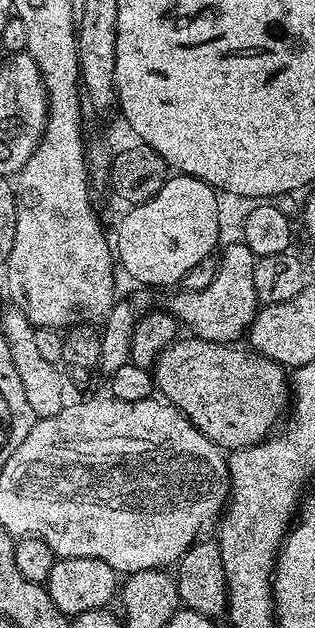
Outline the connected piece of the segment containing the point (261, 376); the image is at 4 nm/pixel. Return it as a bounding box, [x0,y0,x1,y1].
[155,336,291,452]

